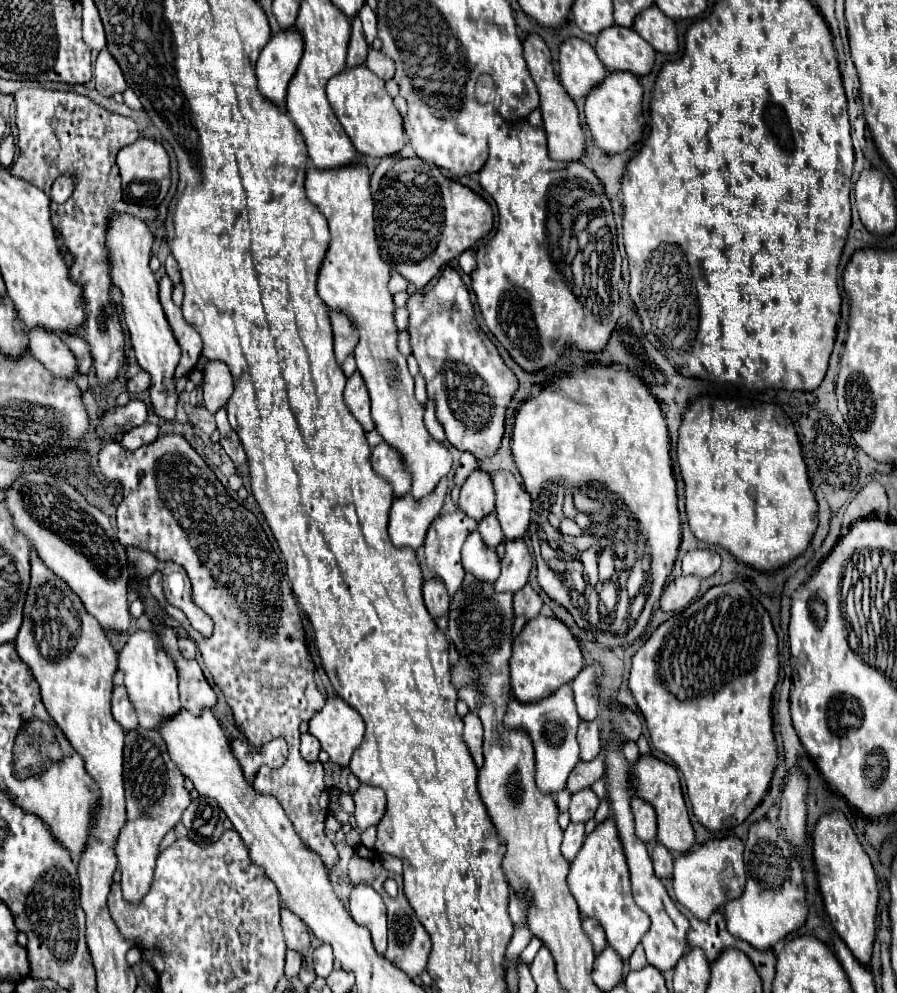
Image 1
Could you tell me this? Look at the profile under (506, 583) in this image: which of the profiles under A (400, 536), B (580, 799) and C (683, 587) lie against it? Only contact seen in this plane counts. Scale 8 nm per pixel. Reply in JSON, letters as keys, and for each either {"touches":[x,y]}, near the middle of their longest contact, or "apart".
{"A":"apart","B":"apart","C":"apart"}

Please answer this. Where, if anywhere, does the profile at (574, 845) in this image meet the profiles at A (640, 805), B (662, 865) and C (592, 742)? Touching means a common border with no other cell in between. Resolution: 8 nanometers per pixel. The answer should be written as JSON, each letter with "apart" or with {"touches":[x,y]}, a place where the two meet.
{"A":"apart","B":"apart","C":"apart"}

